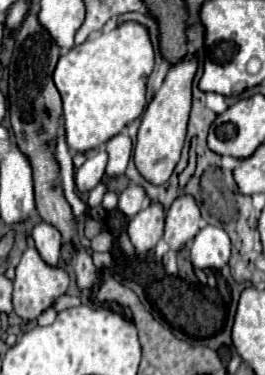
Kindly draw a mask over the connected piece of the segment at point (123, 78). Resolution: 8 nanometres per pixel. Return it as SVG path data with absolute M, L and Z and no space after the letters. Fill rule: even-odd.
M125 22L117 30L73 46L53 70L53 82L63 100L63 128L67 146L75 152L91 152L119 134L145 108L145 82L155 64L155 52L147 30L137 22Z

